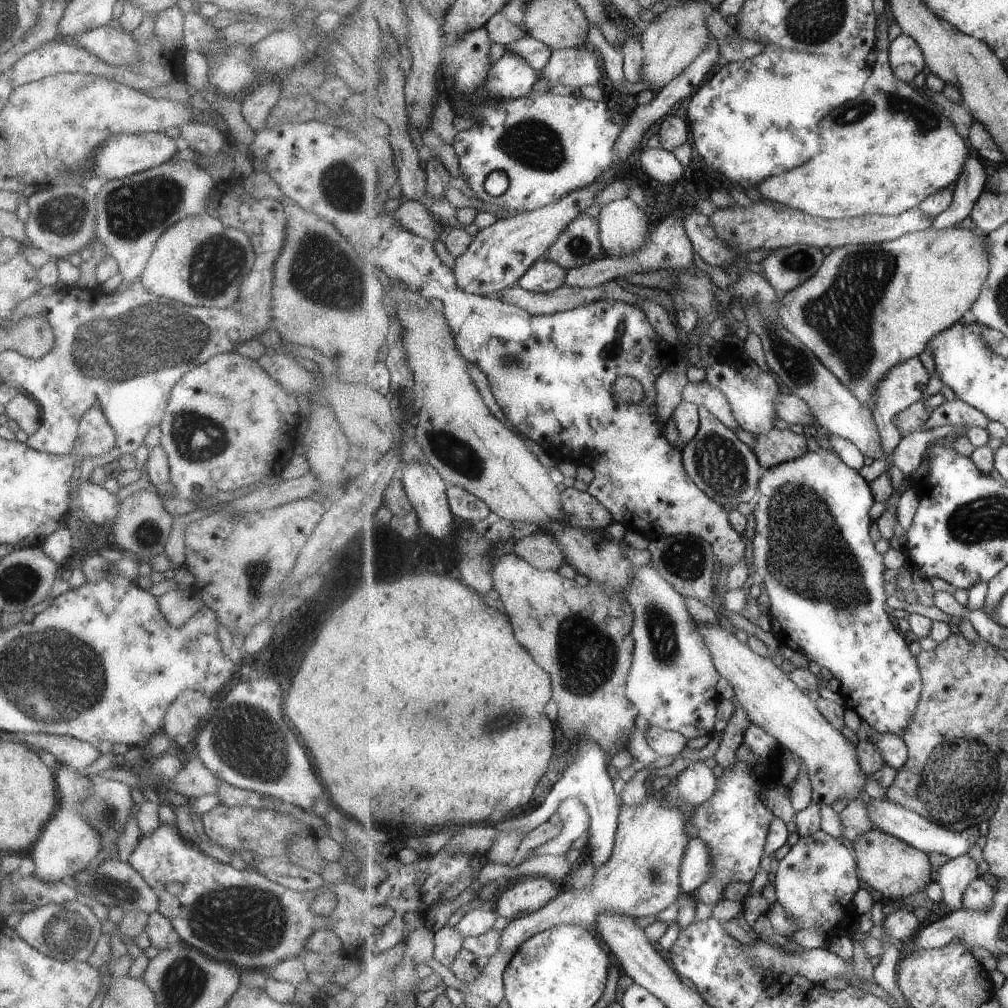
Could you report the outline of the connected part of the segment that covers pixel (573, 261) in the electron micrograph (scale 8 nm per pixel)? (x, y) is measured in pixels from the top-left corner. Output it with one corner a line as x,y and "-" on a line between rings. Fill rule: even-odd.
583,213
568,224
545,258
570,269
589,264
601,252
601,248
599,218

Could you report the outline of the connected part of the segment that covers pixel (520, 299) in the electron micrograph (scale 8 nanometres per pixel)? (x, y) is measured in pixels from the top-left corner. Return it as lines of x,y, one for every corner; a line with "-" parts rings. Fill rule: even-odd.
516,285
504,288
499,299
533,315
548,315
574,309
603,297
606,295
601,285
592,289
572,289
563,286
548,293
531,292

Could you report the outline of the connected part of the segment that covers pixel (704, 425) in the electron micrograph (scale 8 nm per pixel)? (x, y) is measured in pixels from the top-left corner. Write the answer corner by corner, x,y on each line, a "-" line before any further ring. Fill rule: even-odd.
705,406
700,408
700,431
682,448
685,470
691,480
709,498
729,511
743,502
759,502
760,482
767,469
759,462
755,451
737,438
734,430
725,426

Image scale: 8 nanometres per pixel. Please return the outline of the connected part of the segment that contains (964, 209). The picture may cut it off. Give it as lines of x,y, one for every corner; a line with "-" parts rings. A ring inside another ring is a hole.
973,153
969,155
961,176
953,188
954,197
951,206
937,216
933,228
941,230
961,224
967,216
970,216
987,186
988,176
983,168
982,158

